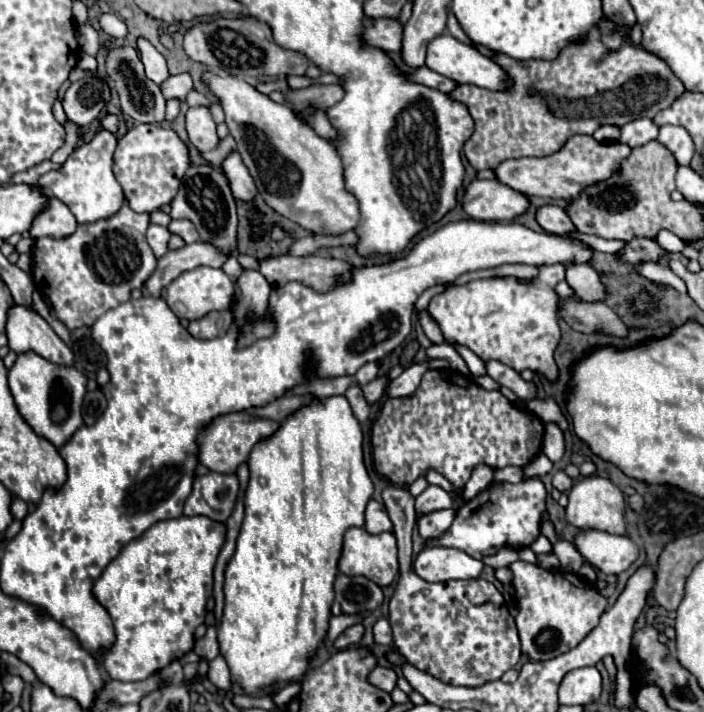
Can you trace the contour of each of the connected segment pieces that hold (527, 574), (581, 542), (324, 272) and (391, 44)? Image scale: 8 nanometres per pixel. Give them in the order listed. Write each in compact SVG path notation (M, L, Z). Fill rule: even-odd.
M515 561L509 565L519 613L515 617L521 647L533 661L547 661L577 647L599 623L607 599L579 575L567 571L547 571L535 563Z
M583 529L583 533L575 539L575 547L585 561L605 575L623 573L639 557L639 547L629 537L611 535L597 529Z
M317 251L309 257L265 257L259 261L259 271L273 285L281 287L289 281L303 281L317 291L329 291L339 277L349 275L349 263L325 257L323 251Z
M375 19L371 23L363 23L361 41L369 47L395 51L401 49L401 25L397 19Z

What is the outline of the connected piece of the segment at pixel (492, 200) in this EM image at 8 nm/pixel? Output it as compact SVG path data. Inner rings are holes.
M473 179L461 201L463 211L475 221L509 221L525 213L527 205L529 201L523 193L495 179Z

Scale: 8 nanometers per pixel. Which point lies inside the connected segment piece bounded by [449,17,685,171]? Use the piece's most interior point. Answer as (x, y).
(603, 79)

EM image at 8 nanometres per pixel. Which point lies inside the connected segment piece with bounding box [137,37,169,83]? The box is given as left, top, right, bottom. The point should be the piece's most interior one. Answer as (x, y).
(155, 67)

